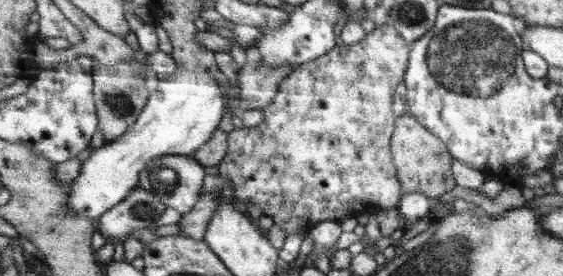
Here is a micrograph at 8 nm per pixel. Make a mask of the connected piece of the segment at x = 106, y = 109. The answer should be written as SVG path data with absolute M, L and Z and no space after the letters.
M119 63L111 67L100 65L93 73L93 81L95 81L92 91L95 95L95 107L97 107L97 115L100 116L103 125L101 131L105 141L111 143L135 125L151 93L147 91L145 75L137 73L135 67L131 67L129 63Z

